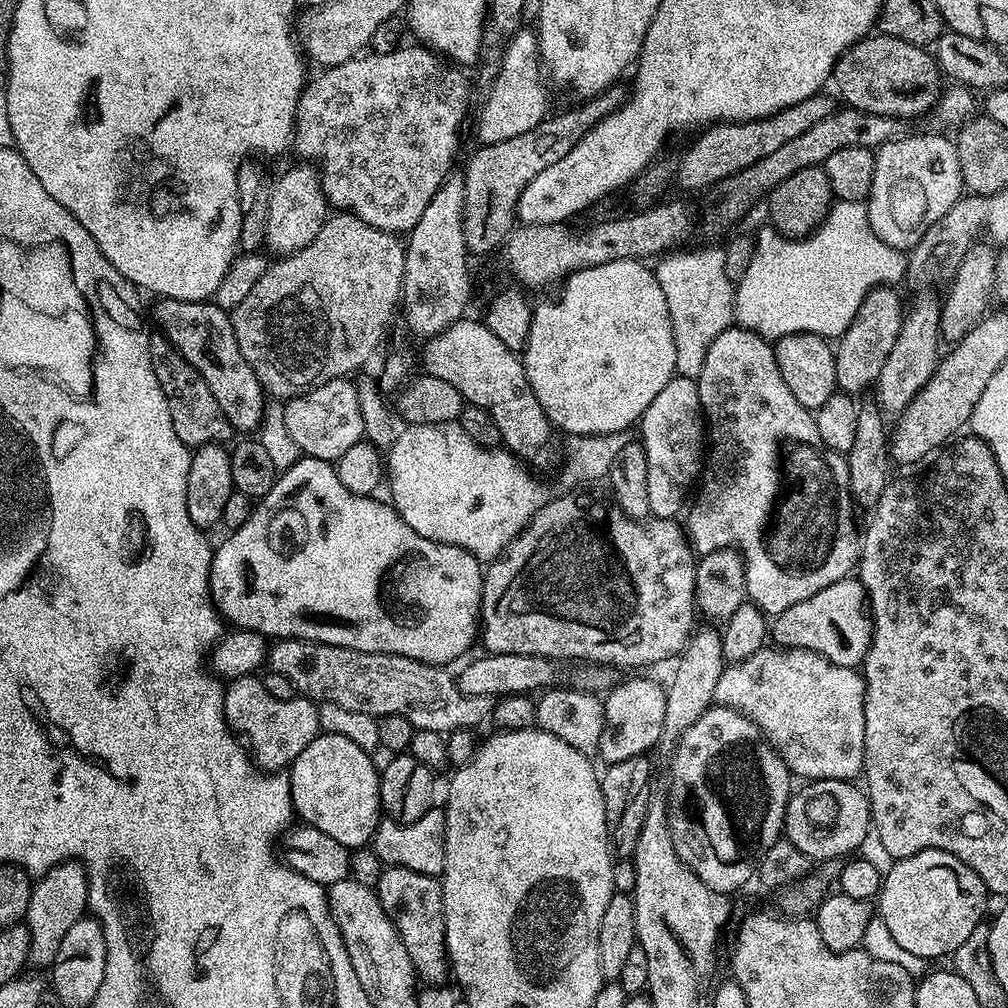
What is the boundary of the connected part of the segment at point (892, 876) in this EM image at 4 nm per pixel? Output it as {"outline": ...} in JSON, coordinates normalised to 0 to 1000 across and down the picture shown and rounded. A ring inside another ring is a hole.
{"outline":[[[930,841],[915,843],[903,851],[888,854],[884,859],[886,861],[882,865],[880,862],[876,870],[871,890],[871,908],[879,915],[883,927],[887,927],[891,938],[903,942],[903,946],[911,946],[919,953],[928,953],[928,948],[943,949],[950,938],[954,938],[954,935],[958,935],[958,931],[962,931],[962,927],[973,920],[976,900],[982,894],[982,886],[974,871],[970,871],[962,859],[946,851],[946,847]]]}

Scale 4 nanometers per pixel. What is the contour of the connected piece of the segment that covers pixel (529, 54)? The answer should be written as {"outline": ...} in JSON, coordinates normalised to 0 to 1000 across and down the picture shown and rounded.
{"outline":[[[517,26],[504,37],[494,63],[496,68],[492,71],[492,80],[472,119],[472,135],[477,144],[502,141],[502,137],[522,133],[522,129],[530,129],[530,125],[541,119],[546,111],[544,95],[540,92],[542,75],[536,63],[536,43],[527,27]]]}

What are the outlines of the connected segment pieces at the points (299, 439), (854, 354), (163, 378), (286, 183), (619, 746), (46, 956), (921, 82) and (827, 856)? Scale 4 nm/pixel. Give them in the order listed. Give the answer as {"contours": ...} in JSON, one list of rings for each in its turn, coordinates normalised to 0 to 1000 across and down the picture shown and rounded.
{"contours":[[[[345,375],[328,377],[299,393],[291,393],[282,401],[282,414],[284,431],[292,435],[292,442],[296,442],[302,452],[334,458],[347,442],[362,436],[355,387]]],[[[885,284],[864,286],[855,304],[851,304],[847,319],[843,319],[837,332],[828,338],[829,383],[832,388],[840,389],[846,395],[868,382],[887,339],[891,339],[891,327],[897,318],[899,306],[898,303],[893,303],[893,294],[889,288]]],[[[162,331],[152,332],[147,339],[149,361],[153,363],[153,371],[157,371],[157,379],[161,383],[161,391],[165,391],[165,399],[169,403],[169,415],[173,419],[173,431],[187,445],[201,444],[203,440],[216,440],[225,438],[226,429],[231,428],[230,420],[220,411],[212,391],[208,391],[208,383],[204,383],[204,375],[181,355],[167,334]]],[[[295,162],[295,167],[273,176],[266,192],[268,212],[264,216],[264,242],[268,247],[278,250],[274,252],[289,252],[297,246],[308,244],[312,240],[312,232],[319,228],[322,218],[327,213],[327,203],[321,194],[317,184],[316,170],[309,162]]],[[[619,675],[614,679],[615,676],[598,691],[599,719],[593,750],[599,753],[600,759],[646,747],[646,742],[650,743],[654,739],[657,716],[661,713],[661,683],[658,678],[654,679],[651,675]]],[[[64,855],[43,866],[33,876],[26,916],[30,923],[30,948],[33,957],[47,961],[56,953],[62,931],[84,908],[87,899],[87,868],[78,855]]],[[[862,34],[838,50],[831,58],[825,79],[840,106],[885,115],[894,121],[915,114],[920,107],[922,110],[935,94],[935,72],[926,53],[920,47],[876,34]]],[[[807,774],[799,777],[798,782],[791,781],[782,791],[782,803],[778,809],[777,828],[796,847],[800,847],[807,854],[816,855],[840,850],[860,829],[863,829],[865,804],[861,800],[861,792],[856,781],[848,782],[848,777],[840,774]]]]}

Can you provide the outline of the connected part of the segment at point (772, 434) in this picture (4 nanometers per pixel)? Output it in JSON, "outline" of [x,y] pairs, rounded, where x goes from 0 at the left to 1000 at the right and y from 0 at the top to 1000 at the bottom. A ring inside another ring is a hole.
{"outline":[[[727,323],[716,327],[716,331],[712,331],[712,335],[704,339],[704,347],[700,347],[700,359],[696,359],[696,371],[690,374],[689,379],[694,392],[694,404],[704,426],[704,439],[700,444],[700,463],[697,465],[696,475],[681,504],[681,512],[683,508],[681,531],[688,545],[694,550],[725,545],[728,542],[737,553],[741,594],[755,607],[769,613],[784,605],[784,601],[792,601],[792,597],[800,597],[800,593],[812,589],[812,585],[819,585],[819,581],[838,574],[844,568],[841,566],[844,563],[846,566],[850,563],[853,555],[854,533],[851,531],[851,524],[849,528],[848,518],[845,517],[847,497],[843,490],[840,455],[834,449],[823,446],[819,438],[815,438],[814,433],[812,432],[809,412],[795,403],[792,395],[784,391],[784,383],[780,383],[779,377],[776,376],[770,358],[769,344],[750,329],[745,329],[743,325]]]}

